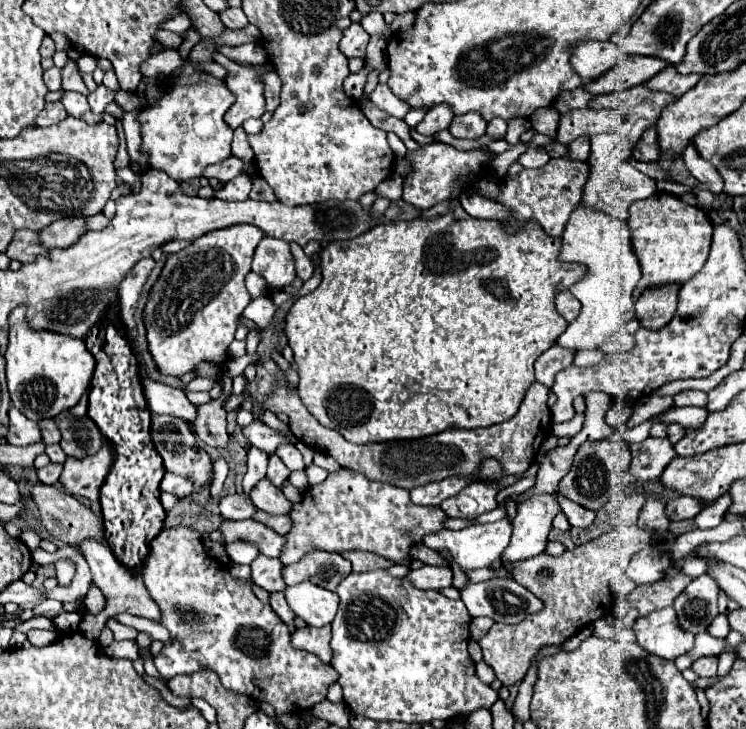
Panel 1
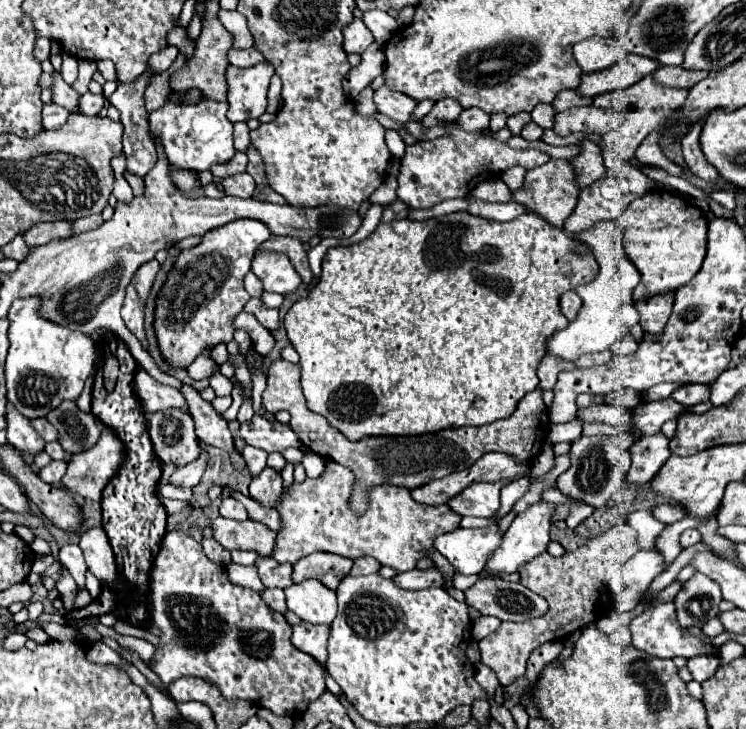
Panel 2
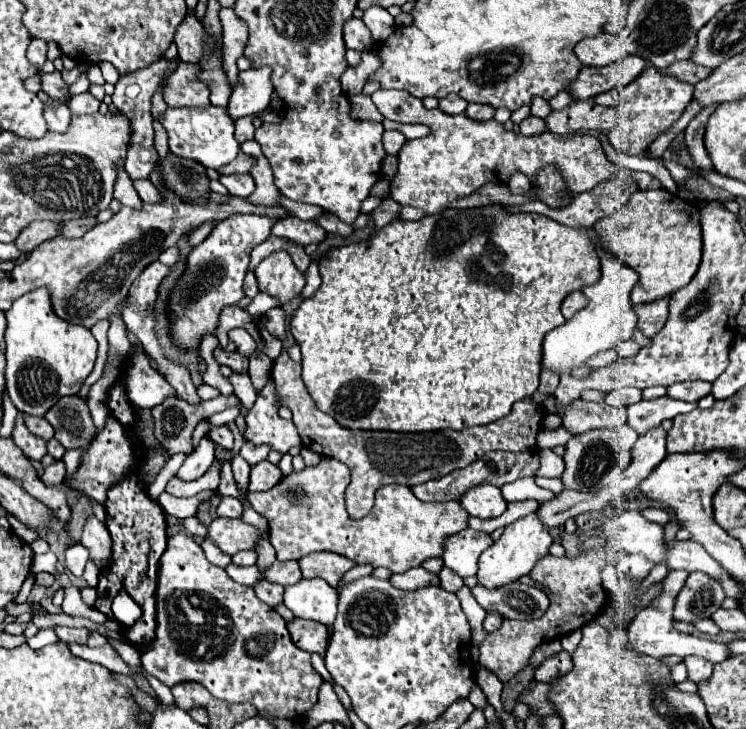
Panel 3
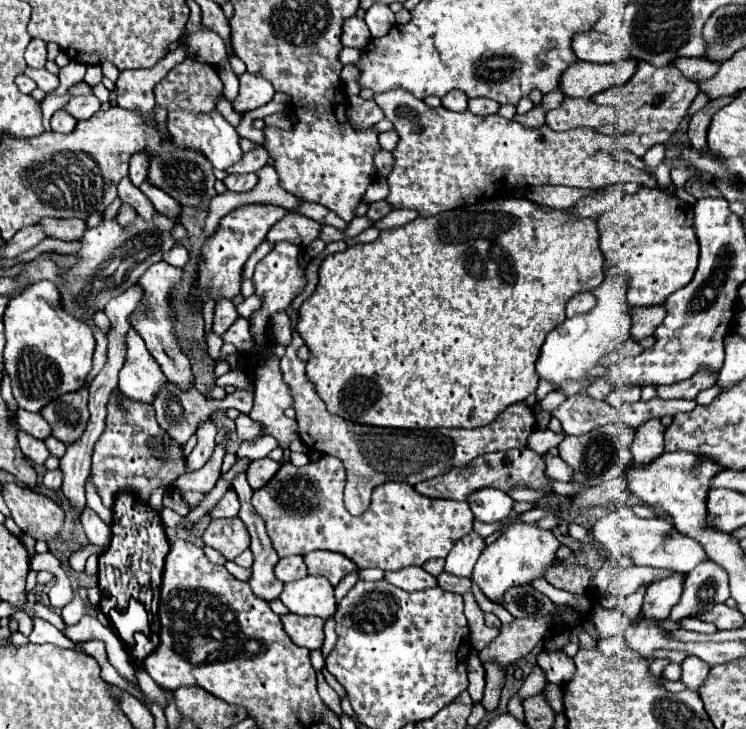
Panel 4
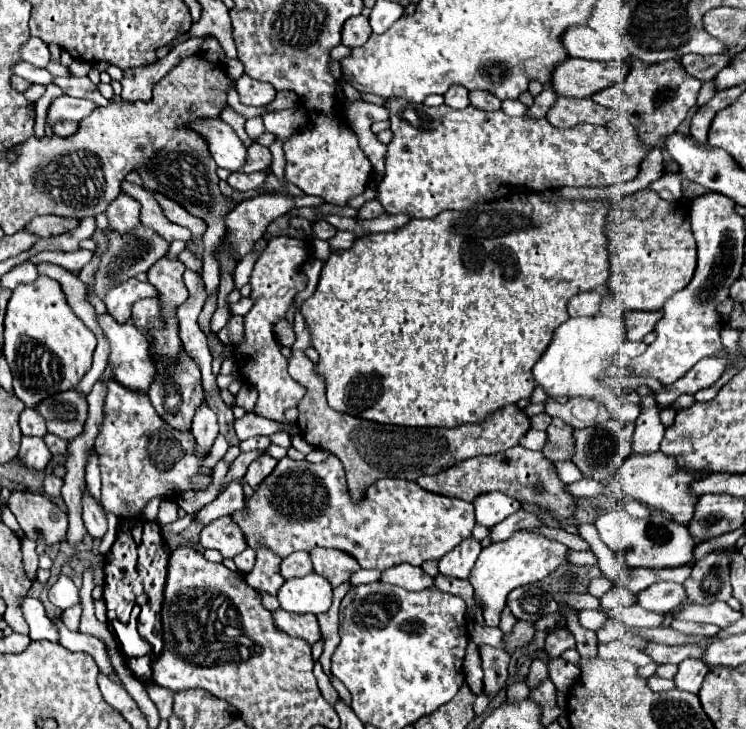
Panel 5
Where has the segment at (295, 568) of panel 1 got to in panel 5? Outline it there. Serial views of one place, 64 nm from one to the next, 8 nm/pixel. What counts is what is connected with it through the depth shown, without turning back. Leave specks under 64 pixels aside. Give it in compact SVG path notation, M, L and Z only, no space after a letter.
M314 548L310 552L310 558L314 564L314 572L328 578L334 588L348 582L350 576L360 570L358 562L338 548Z

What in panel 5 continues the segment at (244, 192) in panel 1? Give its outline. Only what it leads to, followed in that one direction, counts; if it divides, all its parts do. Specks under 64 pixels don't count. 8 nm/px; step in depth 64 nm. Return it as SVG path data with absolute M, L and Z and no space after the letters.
M232 172L228 176L228 184L240 192L248 192L248 190L256 190L266 182L268 174L266 172L252 172L252 174L244 174L244 172Z

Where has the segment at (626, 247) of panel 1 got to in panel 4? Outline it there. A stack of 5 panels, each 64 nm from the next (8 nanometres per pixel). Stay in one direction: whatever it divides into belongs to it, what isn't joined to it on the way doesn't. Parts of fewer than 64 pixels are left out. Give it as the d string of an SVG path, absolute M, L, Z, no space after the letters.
M622 272L608 274L604 282L592 290L598 300L594 310L590 310L590 314L578 314L564 320L546 336L540 358L536 362L536 372L542 380L548 380L554 390L562 390L562 384L566 380L592 382L594 378L590 376L590 370L600 366L600 358L608 356L630 338L630 312L626 306L624 290L626 278L622 276Z

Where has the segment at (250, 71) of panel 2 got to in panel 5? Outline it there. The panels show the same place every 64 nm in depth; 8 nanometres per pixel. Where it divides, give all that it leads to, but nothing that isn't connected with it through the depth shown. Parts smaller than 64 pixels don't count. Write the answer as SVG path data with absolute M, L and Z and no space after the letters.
M244 74L240 80L236 80L236 90L240 94L240 102L246 106L266 106L274 100L276 90L268 82L260 82Z

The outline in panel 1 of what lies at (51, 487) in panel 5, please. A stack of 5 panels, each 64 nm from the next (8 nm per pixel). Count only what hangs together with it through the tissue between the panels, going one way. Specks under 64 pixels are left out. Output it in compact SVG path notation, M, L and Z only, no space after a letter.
M50 462L48 466L44 466L44 468L38 470L38 480L40 480L42 484L58 484L60 474L62 474L62 464Z

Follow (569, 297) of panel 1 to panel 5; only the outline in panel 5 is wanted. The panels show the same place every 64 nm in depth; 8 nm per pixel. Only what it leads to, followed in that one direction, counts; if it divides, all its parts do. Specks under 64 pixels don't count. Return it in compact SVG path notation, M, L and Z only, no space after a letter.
M598 290L576 294L568 300L568 314L570 316L588 316L588 318L592 318L600 312L600 302L602 302L602 294Z

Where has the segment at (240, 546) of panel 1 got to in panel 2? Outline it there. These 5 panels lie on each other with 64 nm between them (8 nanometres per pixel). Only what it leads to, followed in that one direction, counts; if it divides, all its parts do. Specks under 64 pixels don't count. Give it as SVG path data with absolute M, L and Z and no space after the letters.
M234 550L234 552L232 552L232 562L242 564L242 566L254 564L256 558L258 558L258 554L254 554L254 552L244 552L244 550Z

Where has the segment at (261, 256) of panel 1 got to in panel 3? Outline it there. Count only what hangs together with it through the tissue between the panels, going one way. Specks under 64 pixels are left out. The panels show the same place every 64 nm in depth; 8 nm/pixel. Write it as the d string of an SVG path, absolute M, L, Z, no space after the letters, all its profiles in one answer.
M278 250L278 252L272 252L270 256L266 256L256 266L254 274L258 280L260 292L266 292L272 298L276 298L280 302L280 306L284 306L286 302L296 298L306 284L304 274L296 268L296 264L292 262L292 258L286 250Z

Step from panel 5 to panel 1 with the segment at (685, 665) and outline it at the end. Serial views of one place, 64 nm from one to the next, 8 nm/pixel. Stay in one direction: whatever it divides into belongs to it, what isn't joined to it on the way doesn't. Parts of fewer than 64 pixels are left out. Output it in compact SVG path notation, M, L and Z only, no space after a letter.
M702 656L692 664L692 670L698 674L698 678L714 678L718 668L718 656Z

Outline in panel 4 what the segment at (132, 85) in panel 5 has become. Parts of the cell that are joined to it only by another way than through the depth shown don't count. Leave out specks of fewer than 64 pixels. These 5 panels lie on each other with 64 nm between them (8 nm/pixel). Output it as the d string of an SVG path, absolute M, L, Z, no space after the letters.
M180 44L174 52L168 52L156 66L144 70L122 70L120 78L116 80L118 88L118 106L128 110L140 110L150 118L154 108L154 86L188 54L188 46Z

